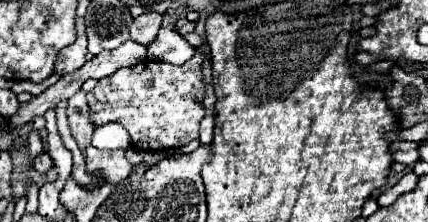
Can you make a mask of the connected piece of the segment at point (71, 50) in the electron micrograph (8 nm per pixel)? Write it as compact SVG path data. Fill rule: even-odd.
M77 18L77 40L69 44L61 54L57 54L55 62L55 74L59 76L69 76L77 72L85 62L87 62L87 38L85 38L85 24L83 18Z

